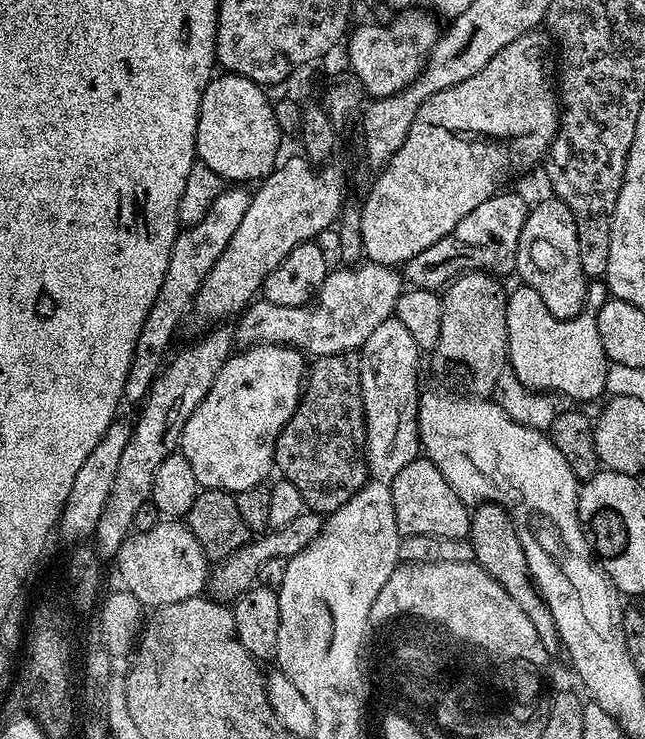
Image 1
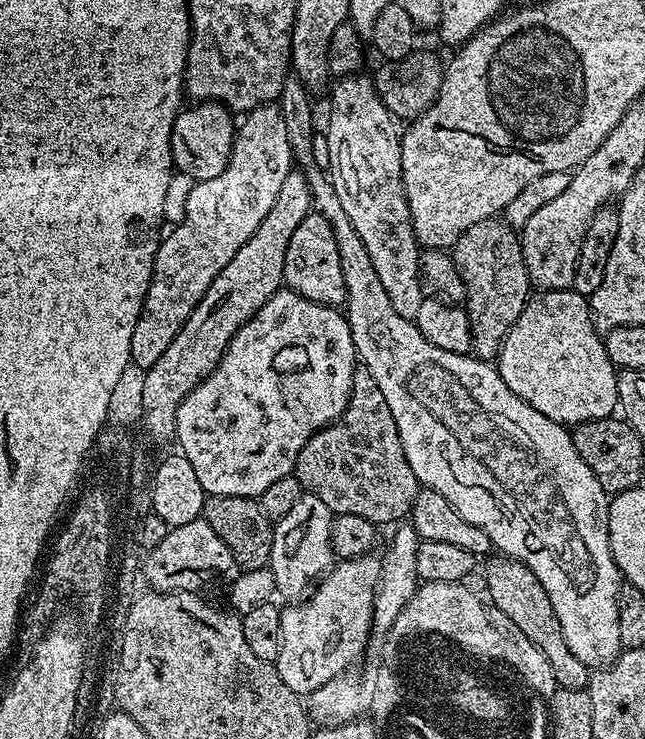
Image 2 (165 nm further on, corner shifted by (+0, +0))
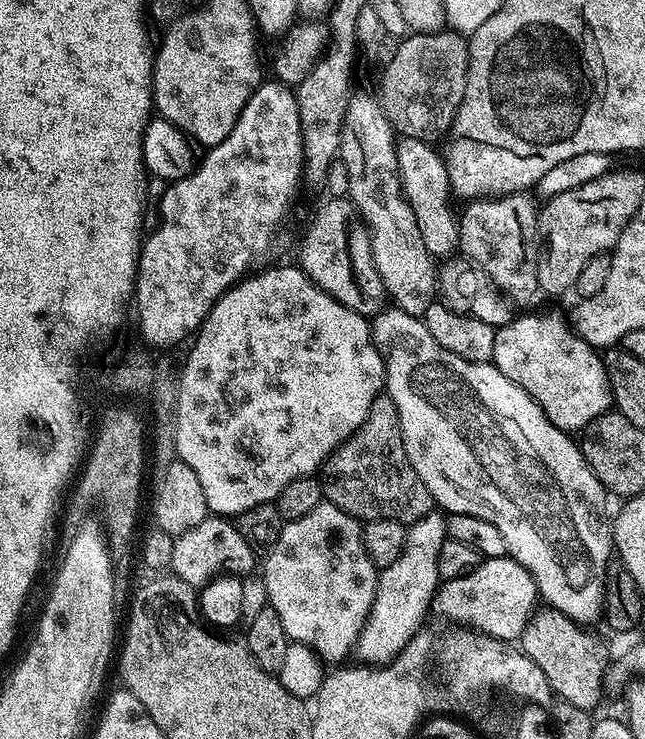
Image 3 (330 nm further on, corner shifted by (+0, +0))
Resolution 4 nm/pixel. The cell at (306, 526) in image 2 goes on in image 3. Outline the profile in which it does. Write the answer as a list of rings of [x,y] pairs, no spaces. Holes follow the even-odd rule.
[[[322,502],[314,506],[310,514],[302,514],[302,518],[287,521],[282,534],[278,534],[276,543],[267,552],[268,557],[262,560],[262,579],[269,605],[278,618],[282,618],[282,626],[286,626],[289,641],[305,644],[325,665],[343,665],[347,661],[344,659],[351,652],[353,654],[357,647],[360,632],[376,597],[378,569],[364,545],[364,524],[355,516],[346,514],[346,510]]]

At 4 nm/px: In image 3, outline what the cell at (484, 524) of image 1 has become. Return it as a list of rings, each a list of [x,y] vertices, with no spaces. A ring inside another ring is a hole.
[[[541,607],[534,612],[518,641],[518,648],[546,674],[553,697],[578,706],[596,710],[604,696],[604,675],[608,672],[610,657],[608,645],[594,633],[562,614],[557,608]]]

